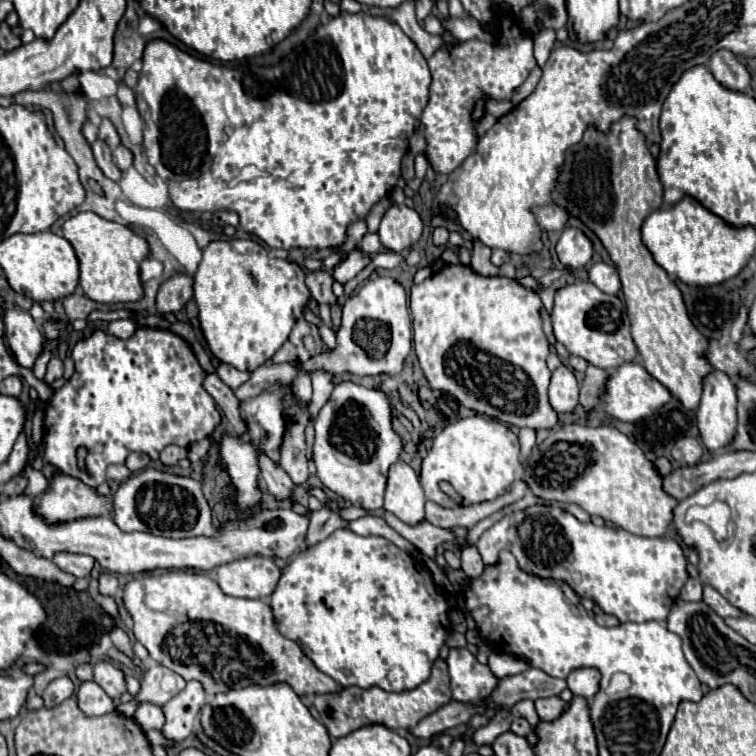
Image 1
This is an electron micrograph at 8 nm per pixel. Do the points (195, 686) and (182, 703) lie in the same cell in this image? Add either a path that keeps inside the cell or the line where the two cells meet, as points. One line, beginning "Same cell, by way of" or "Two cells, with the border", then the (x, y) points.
Same cell, by way of (187, 695)

